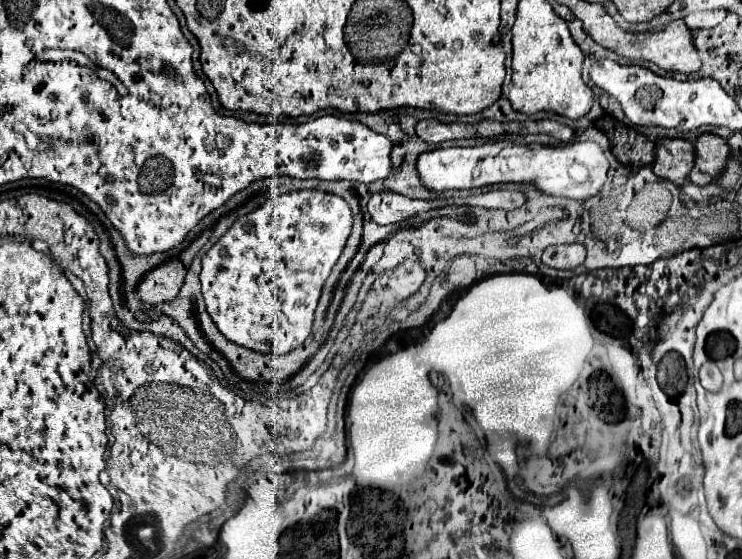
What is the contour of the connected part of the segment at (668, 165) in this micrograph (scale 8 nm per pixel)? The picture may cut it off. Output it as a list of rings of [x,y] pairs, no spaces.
[[[655,139],[655,161],[651,165],[659,179],[683,185],[693,167],[695,149],[685,139]]]

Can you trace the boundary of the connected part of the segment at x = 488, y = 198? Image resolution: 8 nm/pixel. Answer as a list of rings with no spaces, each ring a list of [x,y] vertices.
[[[495,189],[487,191],[475,197],[469,197],[469,205],[479,205],[487,209],[517,209],[527,203],[527,195],[523,191],[507,191],[507,189]]]

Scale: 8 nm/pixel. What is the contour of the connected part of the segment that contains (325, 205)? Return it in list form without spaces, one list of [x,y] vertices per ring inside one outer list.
[[[291,191],[269,199],[259,209],[239,217],[233,227],[203,257],[201,287],[207,313],[217,329],[233,343],[257,353],[287,355],[307,339],[321,287],[337,263],[351,233],[353,215],[349,205],[325,191]]]

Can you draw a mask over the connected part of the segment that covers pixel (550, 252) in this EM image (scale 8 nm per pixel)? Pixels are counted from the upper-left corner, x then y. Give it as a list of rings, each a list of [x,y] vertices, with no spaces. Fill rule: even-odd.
[[[581,243],[553,245],[543,253],[543,263],[555,269],[575,269],[585,261],[585,247]]]

